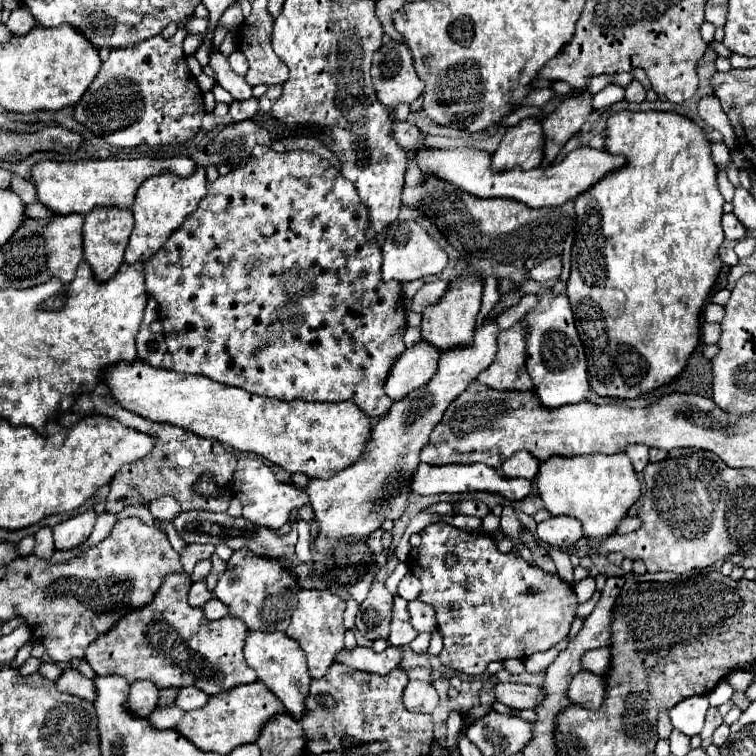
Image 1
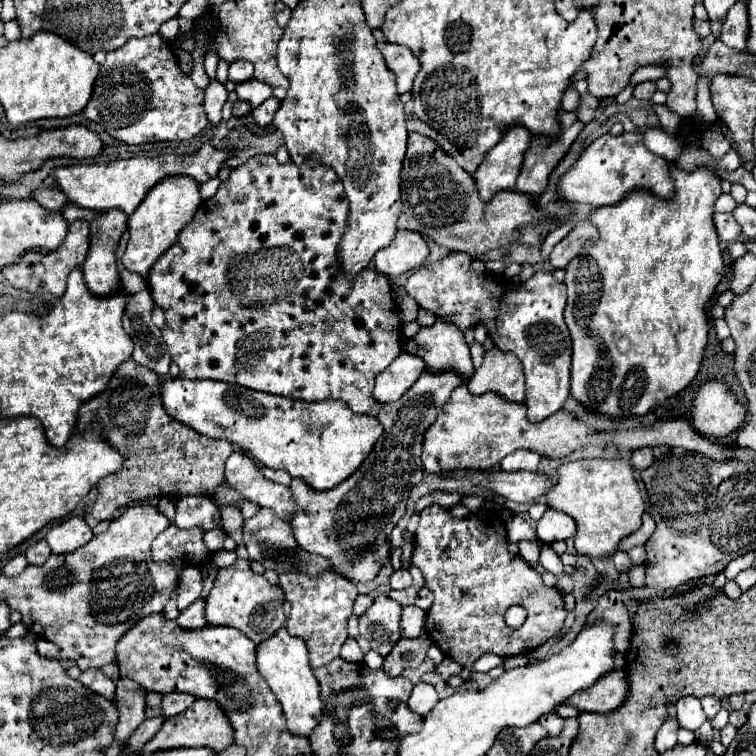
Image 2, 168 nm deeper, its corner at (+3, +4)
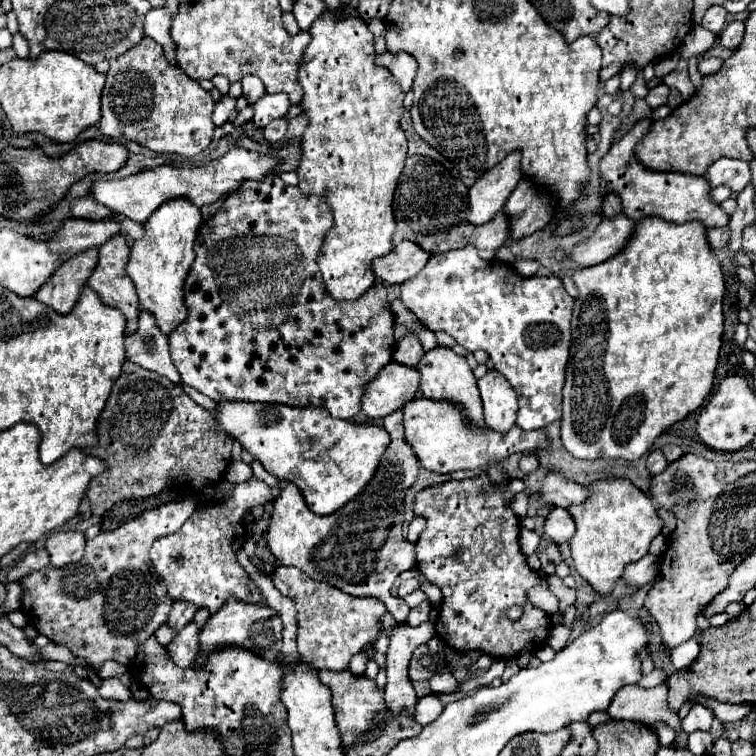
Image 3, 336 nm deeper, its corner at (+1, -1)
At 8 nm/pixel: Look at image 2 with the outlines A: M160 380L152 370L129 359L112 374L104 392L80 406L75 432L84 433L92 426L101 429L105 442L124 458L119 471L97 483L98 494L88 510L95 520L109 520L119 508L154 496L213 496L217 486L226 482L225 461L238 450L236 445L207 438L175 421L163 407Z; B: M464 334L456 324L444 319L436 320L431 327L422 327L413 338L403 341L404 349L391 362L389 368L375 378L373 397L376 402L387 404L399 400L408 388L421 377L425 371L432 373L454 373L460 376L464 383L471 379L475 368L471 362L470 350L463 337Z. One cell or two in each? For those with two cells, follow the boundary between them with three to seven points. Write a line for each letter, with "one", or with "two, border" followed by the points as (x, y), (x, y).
A: one
B: two, border (404, 349), (409, 353), (416, 354), (422, 360), (426, 370)

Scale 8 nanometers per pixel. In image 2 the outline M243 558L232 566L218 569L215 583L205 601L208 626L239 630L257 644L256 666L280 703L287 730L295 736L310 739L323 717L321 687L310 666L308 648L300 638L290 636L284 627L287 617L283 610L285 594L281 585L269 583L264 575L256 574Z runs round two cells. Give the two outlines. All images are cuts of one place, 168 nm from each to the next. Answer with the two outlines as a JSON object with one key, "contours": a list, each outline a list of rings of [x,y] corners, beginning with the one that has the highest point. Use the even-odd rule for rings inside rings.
{"contours":[[[[238,558],[232,566],[218,569],[215,583],[205,601],[205,618],[206,625],[239,630],[258,645],[284,627],[287,620],[283,610],[285,594],[281,585],[273,586],[264,575],[253,572],[249,564],[247,560]]],[[[285,627],[256,648],[256,666],[280,703],[287,730],[295,736],[310,739],[323,717],[321,687],[310,666],[308,648],[300,638],[290,636]]]]}

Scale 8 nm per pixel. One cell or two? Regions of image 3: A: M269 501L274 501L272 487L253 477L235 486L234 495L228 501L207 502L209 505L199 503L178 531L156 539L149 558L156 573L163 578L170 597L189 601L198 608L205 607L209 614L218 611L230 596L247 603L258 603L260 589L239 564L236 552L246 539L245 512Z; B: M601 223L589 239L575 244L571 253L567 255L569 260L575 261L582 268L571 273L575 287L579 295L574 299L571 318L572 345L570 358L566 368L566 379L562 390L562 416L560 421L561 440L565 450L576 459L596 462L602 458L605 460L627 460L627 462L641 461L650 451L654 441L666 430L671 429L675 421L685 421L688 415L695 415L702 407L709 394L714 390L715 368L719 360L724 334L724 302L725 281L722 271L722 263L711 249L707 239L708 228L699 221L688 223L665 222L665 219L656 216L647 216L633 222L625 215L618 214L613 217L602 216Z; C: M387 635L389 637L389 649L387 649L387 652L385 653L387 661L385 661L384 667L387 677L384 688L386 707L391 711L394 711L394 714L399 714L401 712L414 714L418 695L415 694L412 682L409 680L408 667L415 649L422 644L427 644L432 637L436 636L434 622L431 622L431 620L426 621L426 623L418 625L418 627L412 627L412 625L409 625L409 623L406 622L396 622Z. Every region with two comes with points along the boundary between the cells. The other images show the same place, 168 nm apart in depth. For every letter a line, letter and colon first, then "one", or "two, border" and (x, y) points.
A: one
B: two, border (635, 222), (626, 243), (617, 252), (601, 262), (582, 268)
C: one

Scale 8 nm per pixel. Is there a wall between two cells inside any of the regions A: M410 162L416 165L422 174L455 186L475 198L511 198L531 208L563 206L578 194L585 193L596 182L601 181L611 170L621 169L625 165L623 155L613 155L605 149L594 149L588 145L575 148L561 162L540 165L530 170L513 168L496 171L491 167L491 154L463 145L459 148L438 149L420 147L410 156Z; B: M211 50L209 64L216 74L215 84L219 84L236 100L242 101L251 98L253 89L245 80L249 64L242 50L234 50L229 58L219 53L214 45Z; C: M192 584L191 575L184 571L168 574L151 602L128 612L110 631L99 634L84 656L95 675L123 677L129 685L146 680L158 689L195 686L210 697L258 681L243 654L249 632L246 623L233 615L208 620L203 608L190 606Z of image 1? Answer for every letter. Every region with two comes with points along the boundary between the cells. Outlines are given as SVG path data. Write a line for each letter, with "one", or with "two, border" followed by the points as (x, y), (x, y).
A: one
B: two, border (228, 58), (229, 66), (236, 73), (244, 77)
C: one

